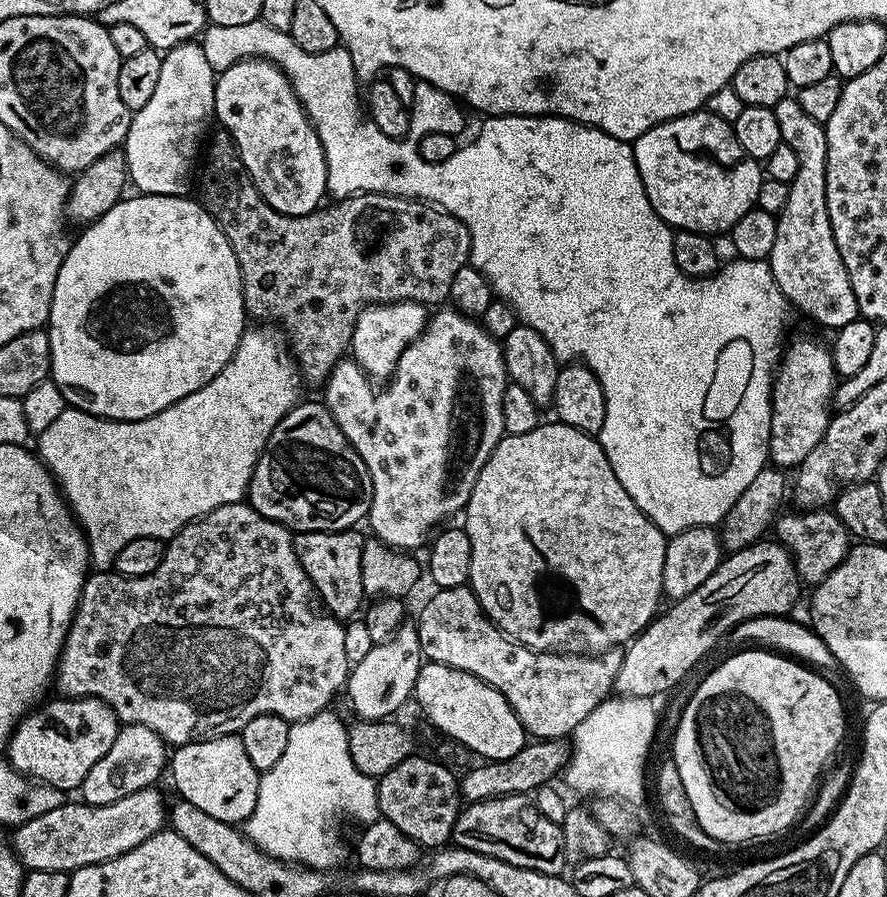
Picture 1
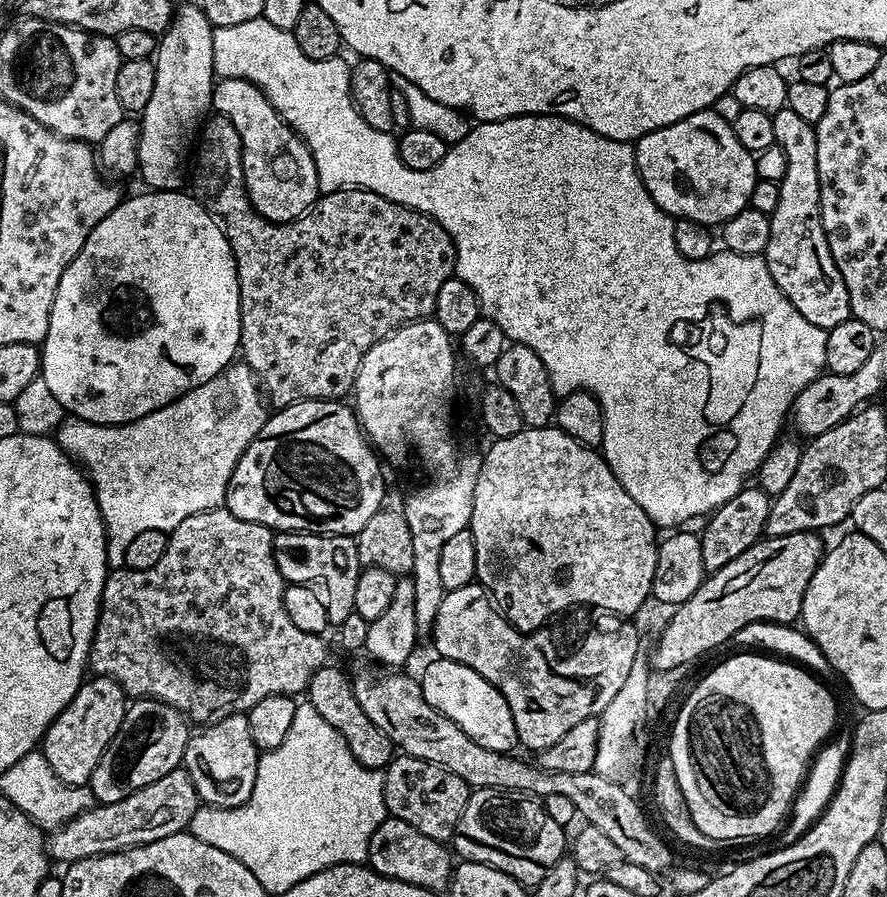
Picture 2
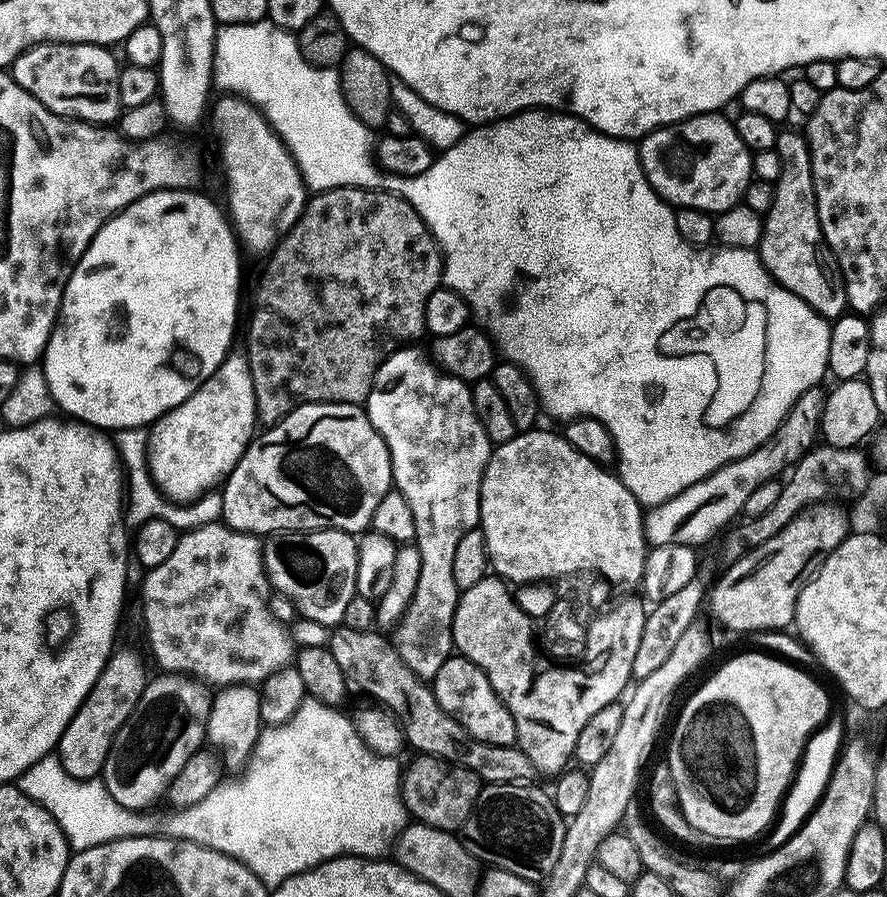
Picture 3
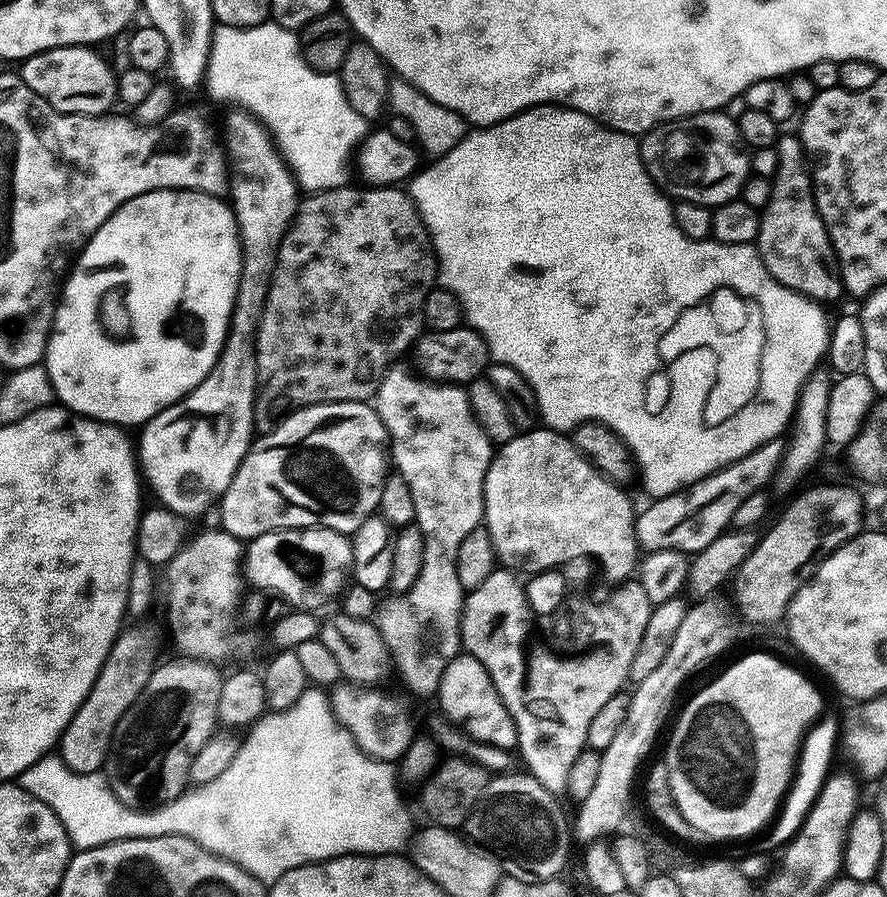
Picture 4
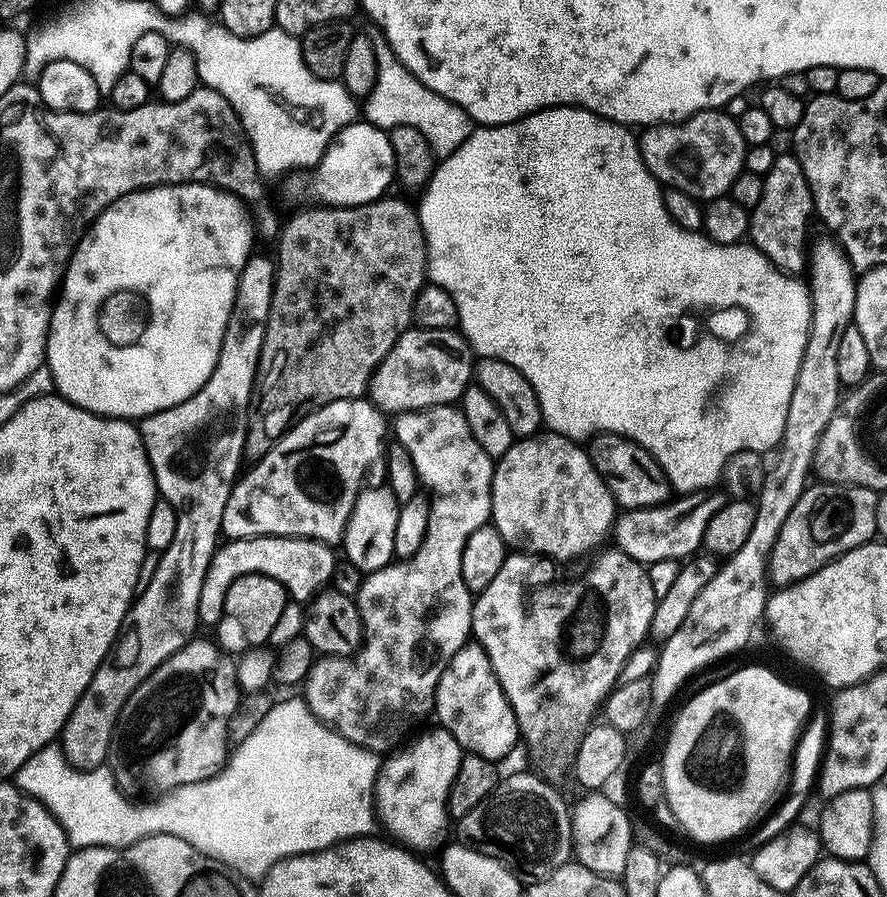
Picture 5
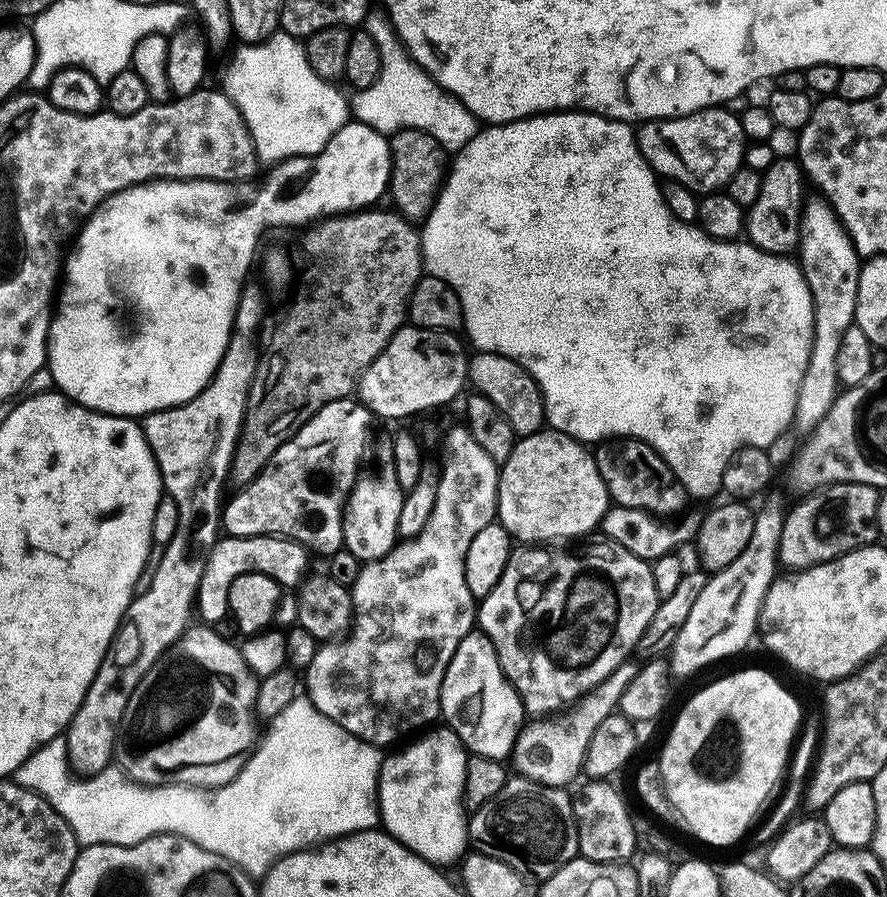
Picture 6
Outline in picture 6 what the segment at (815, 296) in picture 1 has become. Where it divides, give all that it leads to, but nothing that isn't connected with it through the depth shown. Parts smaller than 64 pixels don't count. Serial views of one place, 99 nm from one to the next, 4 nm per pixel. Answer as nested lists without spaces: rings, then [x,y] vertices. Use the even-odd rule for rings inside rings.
[[[776,159],[762,173],[762,190],[754,206],[746,210],[746,236],[763,252],[792,254],[797,251],[800,242],[800,213],[804,210],[806,176],[795,159]]]

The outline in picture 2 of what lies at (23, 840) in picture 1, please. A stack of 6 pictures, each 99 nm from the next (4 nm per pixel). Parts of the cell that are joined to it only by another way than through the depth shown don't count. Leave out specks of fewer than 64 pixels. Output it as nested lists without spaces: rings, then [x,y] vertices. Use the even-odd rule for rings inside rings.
[[[181,766],[164,774],[157,782],[144,786],[122,801],[95,805],[69,823],[55,829],[48,838],[49,855],[62,864],[96,855],[118,852],[149,844],[170,834],[185,831],[201,805],[201,797],[189,774]]]

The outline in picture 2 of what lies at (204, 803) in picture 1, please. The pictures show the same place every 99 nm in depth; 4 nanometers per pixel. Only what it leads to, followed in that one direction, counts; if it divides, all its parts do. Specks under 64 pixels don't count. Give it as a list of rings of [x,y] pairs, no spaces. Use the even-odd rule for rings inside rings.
[[[237,714],[227,716],[217,722],[217,724],[208,724],[201,727],[200,732],[189,739],[186,750],[184,751],[184,759],[182,767],[188,772],[193,780],[194,786],[197,788],[198,795],[202,798],[207,796],[240,796],[236,798],[246,798],[254,790],[254,782],[256,781],[256,771],[258,770],[258,762],[261,753],[258,751],[254,738],[250,734],[250,722],[247,715]]]

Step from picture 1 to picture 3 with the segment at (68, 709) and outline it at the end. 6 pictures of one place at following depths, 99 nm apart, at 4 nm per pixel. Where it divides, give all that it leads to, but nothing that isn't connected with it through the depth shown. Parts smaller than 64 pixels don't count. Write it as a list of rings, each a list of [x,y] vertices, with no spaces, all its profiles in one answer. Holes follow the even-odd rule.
[[[113,651],[102,670],[102,674],[98,674],[98,682],[94,682],[90,694],[86,694],[82,706],[76,711],[74,718],[70,718],[70,722],[60,739],[58,755],[66,774],[70,774],[76,780],[94,780],[103,773],[110,746],[114,742],[118,730],[126,722],[126,718],[130,718],[144,685],[148,683],[149,679],[149,673],[144,673],[143,662],[134,653]]]

